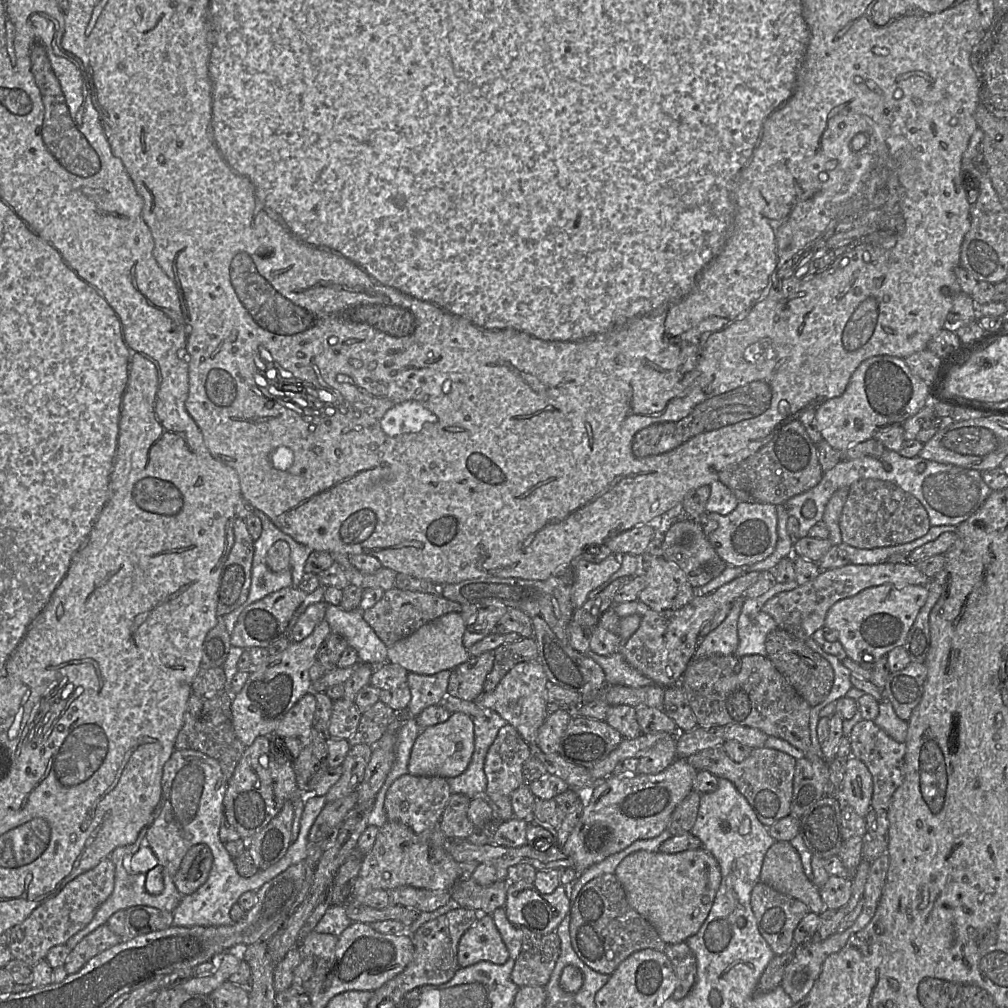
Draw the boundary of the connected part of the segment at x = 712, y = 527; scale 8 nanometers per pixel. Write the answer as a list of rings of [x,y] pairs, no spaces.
[[[740,501],[728,515],[705,513],[699,519],[705,535],[728,566],[746,568],[770,556],[777,543],[776,505],[757,501]]]

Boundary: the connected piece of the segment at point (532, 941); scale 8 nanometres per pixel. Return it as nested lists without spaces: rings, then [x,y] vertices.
[[[520,927],[520,930],[522,946],[511,980],[519,987],[545,987],[560,955],[560,939],[556,932],[538,934],[525,927]]]

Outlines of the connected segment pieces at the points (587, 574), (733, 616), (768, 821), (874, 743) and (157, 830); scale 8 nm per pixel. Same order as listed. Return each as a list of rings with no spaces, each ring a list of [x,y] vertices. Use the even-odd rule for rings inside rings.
[[[612,554],[600,563],[592,563],[583,558],[574,562],[574,584],[572,604],[578,609],[589,599],[589,593],[606,582],[621,567],[621,556]]]
[[[744,598],[735,600],[725,620],[700,640],[694,658],[704,658],[712,655],[734,655],[739,643],[737,623],[743,601]]]
[[[717,746],[685,759],[697,771],[708,771],[717,778],[724,778],[732,782],[746,798],[759,821],[767,828],[790,815],[796,766],[796,760],[792,756],[763,747],[753,749],[750,756],[743,762],[735,762],[727,755],[723,746]]]
[[[860,720],[848,736],[851,742],[851,756],[862,761],[872,775],[873,794],[871,808],[887,810],[896,789],[904,777],[905,742],[897,742],[879,728],[875,721]]]
[[[195,750],[173,751],[163,768],[161,799],[151,821],[142,828],[133,844],[114,849],[108,857],[115,866],[114,889],[97,909],[93,917],[95,920],[88,928],[106,925],[116,911],[137,905],[173,912],[173,925],[178,927],[232,925],[234,922],[230,917],[230,909],[242,894],[256,892],[290,866],[306,860],[310,855],[309,831],[327,804],[325,796],[306,796],[297,840],[290,844],[278,862],[244,878],[238,874],[234,860],[219,838],[228,782],[219,760]],[[199,844],[210,848],[213,864],[205,883],[194,893],[182,896],[174,884],[174,876],[187,851]]]

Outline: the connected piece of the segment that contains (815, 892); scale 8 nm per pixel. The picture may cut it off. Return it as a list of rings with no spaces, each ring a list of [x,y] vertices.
[[[776,841],[768,849],[760,881],[803,902],[815,914],[821,915],[826,909],[819,889],[806,877],[800,855],[790,842]]]

